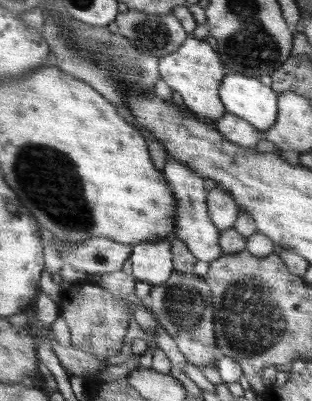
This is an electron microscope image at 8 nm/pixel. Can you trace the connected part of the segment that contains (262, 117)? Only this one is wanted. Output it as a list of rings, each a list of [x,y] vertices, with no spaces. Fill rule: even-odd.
[[[227,72],[218,90],[221,102],[227,113],[243,118],[260,131],[271,128],[276,121],[278,113],[278,94],[261,83],[258,78]]]

